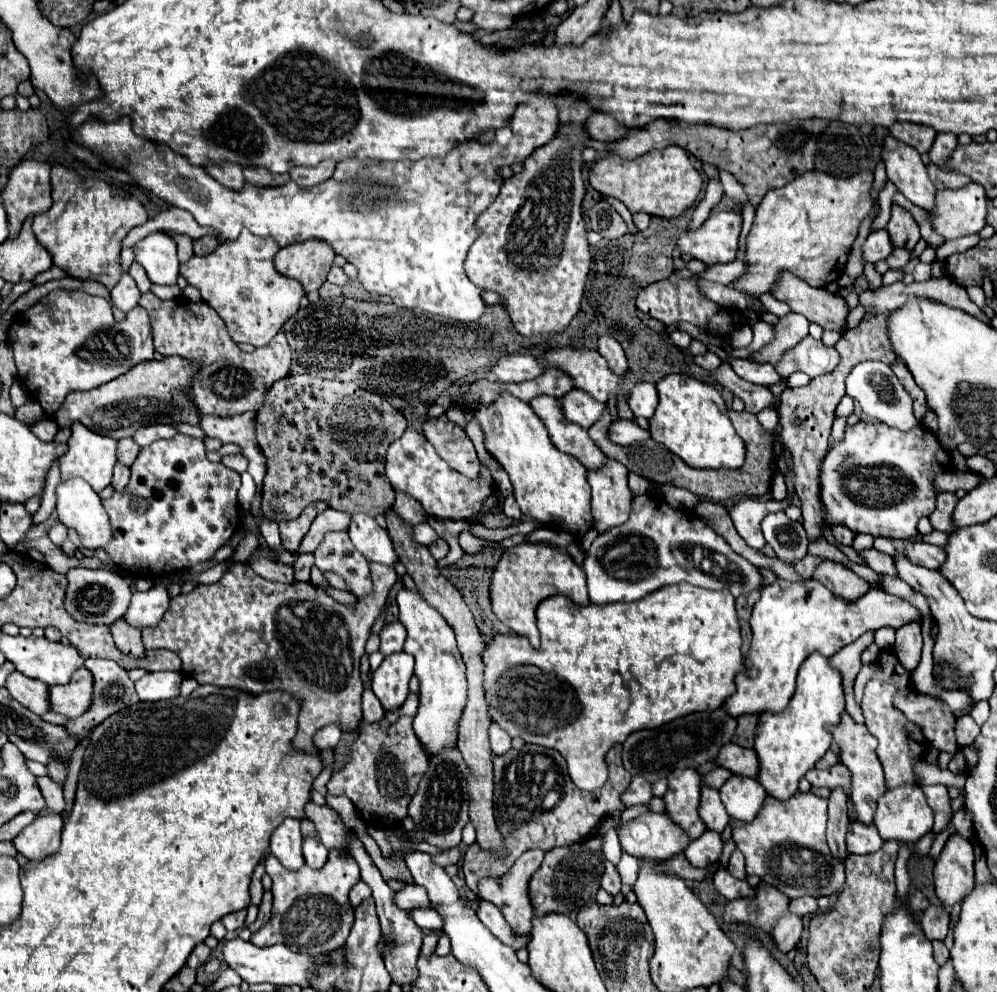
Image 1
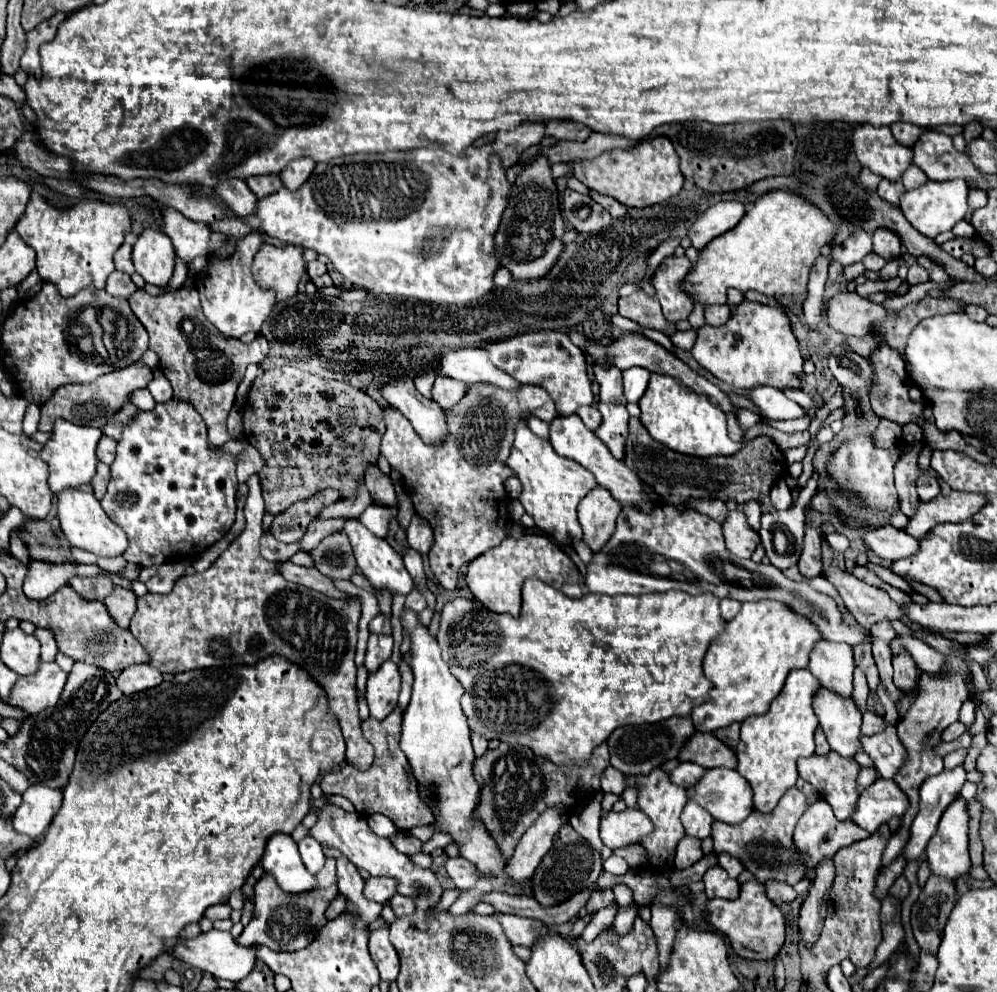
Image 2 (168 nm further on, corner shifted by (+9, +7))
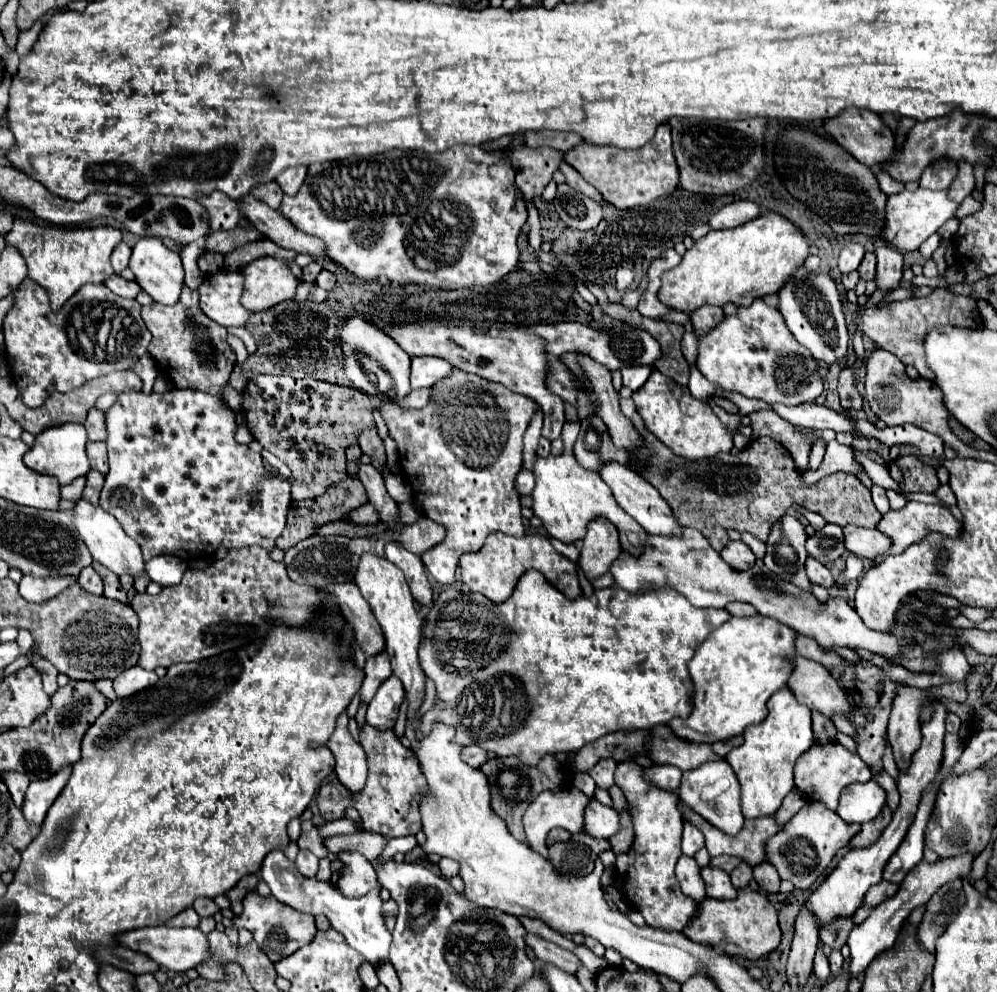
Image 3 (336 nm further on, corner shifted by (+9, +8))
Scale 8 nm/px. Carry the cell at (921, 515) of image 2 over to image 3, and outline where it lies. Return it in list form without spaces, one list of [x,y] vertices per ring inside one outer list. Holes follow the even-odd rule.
[[[909,501],[903,509],[899,511],[889,511],[883,515],[883,519],[877,525],[883,533],[887,533],[893,541],[891,553],[887,555],[895,555],[895,553],[903,553],[909,545],[913,545],[915,541],[921,541],[927,533],[931,531],[939,531],[939,533],[947,533],[949,537],[957,537],[961,531],[961,521],[957,521],[951,511],[943,505],[925,505],[925,503],[917,503],[917,501]]]

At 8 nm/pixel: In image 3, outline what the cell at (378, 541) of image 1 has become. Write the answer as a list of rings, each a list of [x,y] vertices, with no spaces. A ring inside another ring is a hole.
[[[363,553],[359,567],[357,567],[357,573],[355,573],[355,585],[363,593],[365,601],[371,605],[371,611],[373,611],[377,623],[381,625],[381,631],[385,635],[385,649],[391,657],[393,673],[401,679],[401,683],[407,691],[407,701],[409,701],[407,717],[417,727],[417,723],[419,723],[417,709],[423,701],[423,689],[425,689],[425,673],[419,667],[419,659],[417,659],[423,615],[413,605],[413,595],[409,591],[407,579],[403,577],[401,569],[385,557],[377,557],[373,553]]]

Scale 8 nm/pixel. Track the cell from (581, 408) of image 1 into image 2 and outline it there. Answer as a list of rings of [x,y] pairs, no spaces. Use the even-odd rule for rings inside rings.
[[[471,384],[463,400],[453,406],[455,414],[447,414],[447,438],[443,446],[427,446],[419,434],[415,434],[411,422],[395,408],[383,408],[383,418],[387,430],[381,442],[381,454],[389,460],[391,468],[403,474],[405,490],[411,496],[415,510],[421,518],[425,518],[433,532],[435,544],[429,550],[429,566],[435,574],[435,580],[445,590],[455,590],[459,580],[459,568],[473,558],[481,556],[485,550],[501,544],[503,538],[509,536],[511,516],[509,516],[509,496],[505,492],[505,480],[513,476],[513,470],[507,466],[507,458],[511,454],[511,442],[515,438],[515,426],[519,420],[527,422],[529,416],[535,416],[543,422],[551,422],[555,414],[555,404],[547,396],[547,392],[539,386],[521,386],[519,390],[503,390],[495,384]]]

